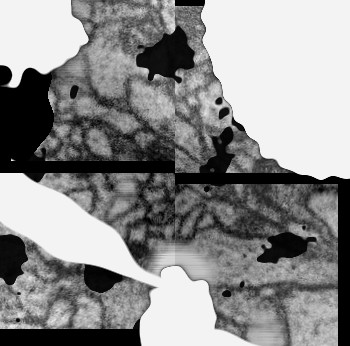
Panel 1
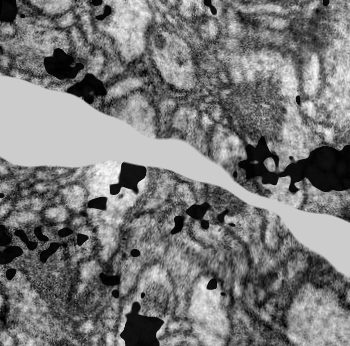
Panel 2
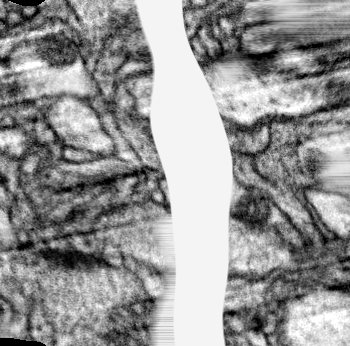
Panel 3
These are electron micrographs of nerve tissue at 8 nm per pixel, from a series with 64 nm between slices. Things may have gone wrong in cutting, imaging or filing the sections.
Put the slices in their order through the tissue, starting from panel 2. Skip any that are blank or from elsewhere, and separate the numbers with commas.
2, 3, 1

